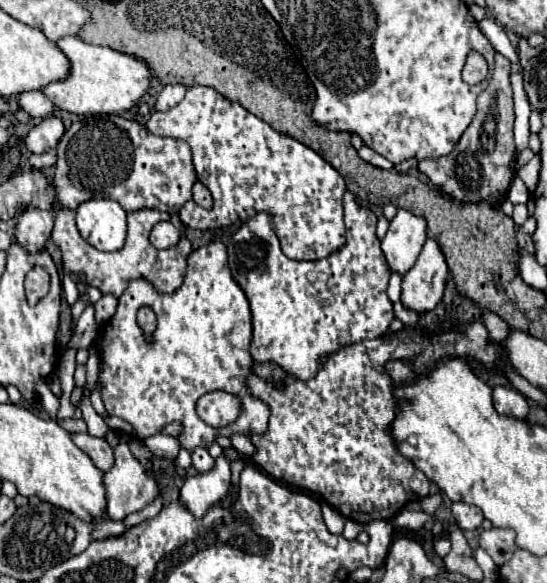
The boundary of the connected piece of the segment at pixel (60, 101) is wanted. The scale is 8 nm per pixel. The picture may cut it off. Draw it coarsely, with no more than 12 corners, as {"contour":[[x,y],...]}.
{"contour":[[78,37],[56,45],[68,79],[42,91],[76,115],[134,109],[150,65]]}

